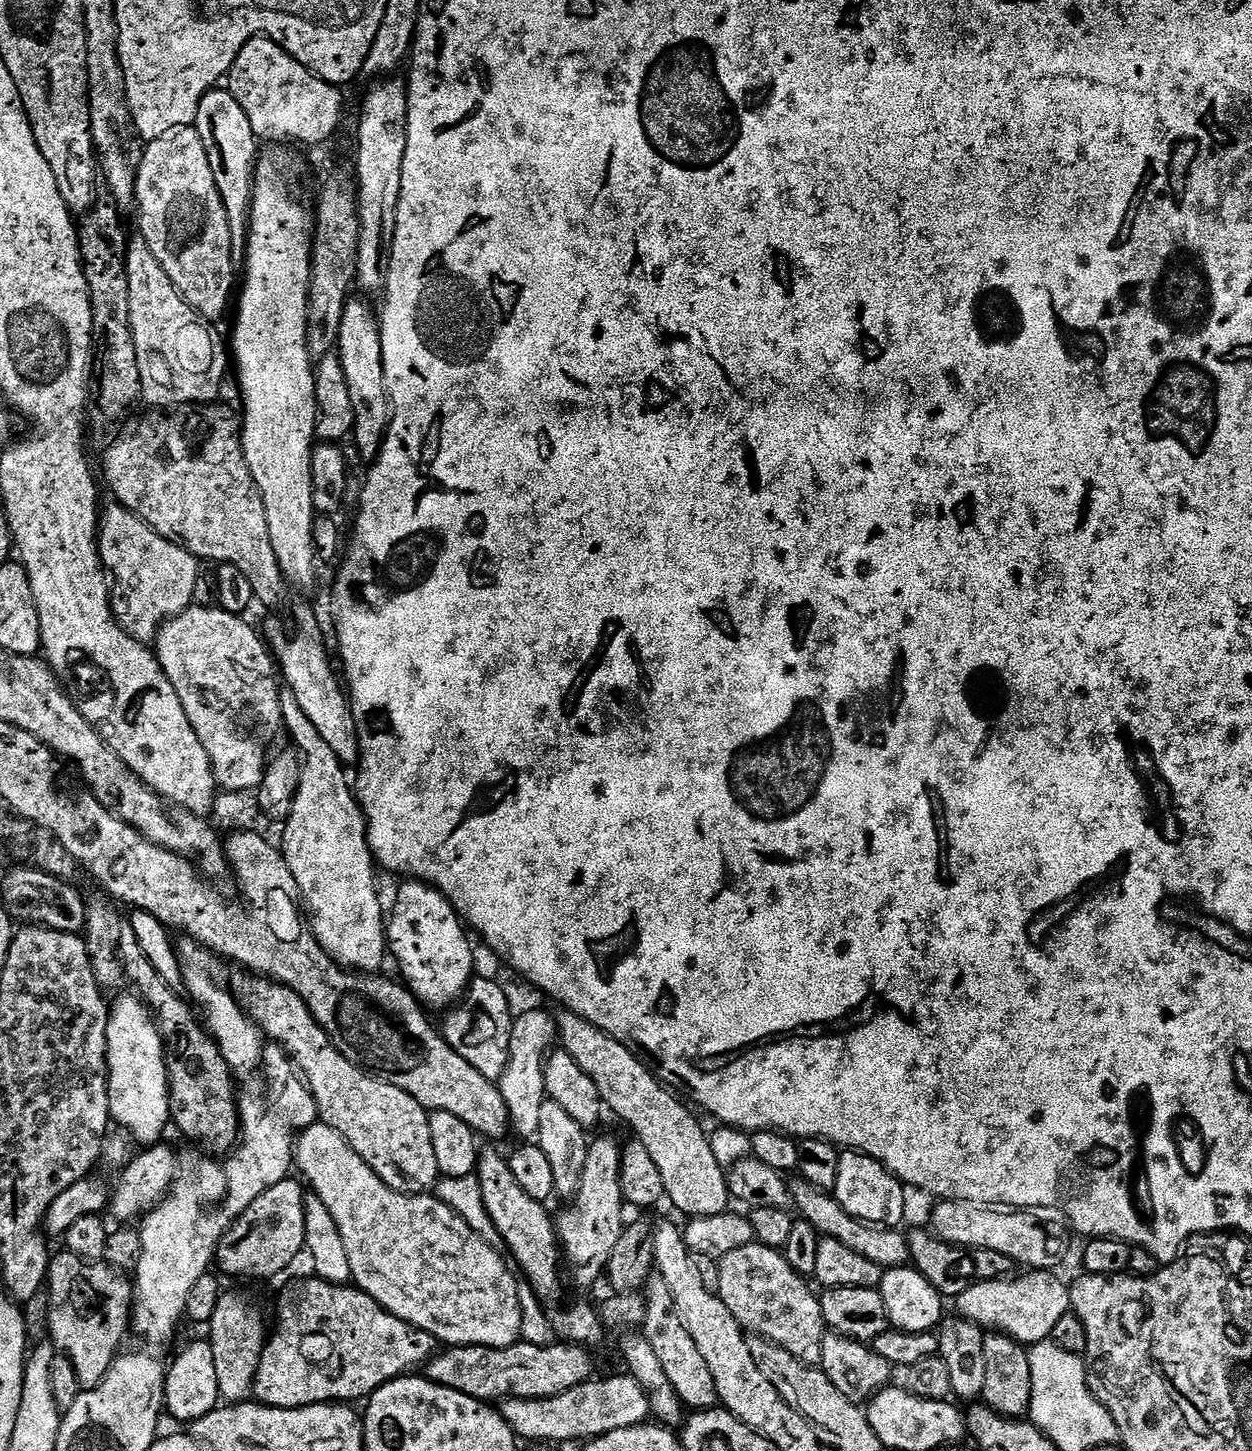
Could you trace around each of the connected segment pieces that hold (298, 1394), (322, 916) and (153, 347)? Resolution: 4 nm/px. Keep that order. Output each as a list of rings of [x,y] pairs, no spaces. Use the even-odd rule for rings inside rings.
[[[322,1279],[296,1280],[280,1292],[276,1300],[276,1329],[271,1329],[252,1383],[252,1396],[266,1407],[302,1408],[311,1404],[363,1401],[383,1384],[420,1370],[437,1355],[438,1342],[426,1330],[411,1328],[390,1315],[377,1300],[361,1288],[327,1284]]]
[[[283,687],[280,691],[280,718],[283,727],[288,727],[288,732],[292,735],[291,743],[300,752],[302,763],[300,766],[300,785],[296,791],[294,798],[294,806],[290,810],[288,819],[283,821],[284,828],[284,844],[282,843],[282,851],[284,853],[284,861],[286,866],[290,866],[290,874],[294,876],[294,888],[298,893],[299,899],[302,901],[303,911],[306,913],[306,924],[310,929],[316,941],[319,942],[324,951],[345,970],[351,970],[357,974],[376,974],[381,971],[380,967],[384,964],[384,956],[386,960],[386,908],[380,905],[380,896],[376,893],[376,872],[372,852],[368,849],[368,824],[364,821],[364,812],[360,809],[360,803],[357,802],[354,795],[353,785],[344,777],[346,772],[345,765],[341,764],[340,759],[334,754],[334,750],[330,750],[330,745],[323,740],[322,734],[318,734],[318,730],[314,730],[314,722],[310,722],[310,718],[306,718],[302,708],[298,706],[298,702],[294,698],[292,691]]]
[[[136,234],[128,241],[126,252],[126,274],[128,275],[128,301],[130,302],[130,330],[134,338],[134,350],[138,354],[138,374],[142,382],[140,395],[143,403],[153,404],[164,410],[180,410],[183,404],[188,406],[212,406],[220,396],[220,387],[224,384],[224,364],[216,360],[216,340],[207,323],[185,302],[180,291],[170,282],[162,262],[154,258],[154,250]]]

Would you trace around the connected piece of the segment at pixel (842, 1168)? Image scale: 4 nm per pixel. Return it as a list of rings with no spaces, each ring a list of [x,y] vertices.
[[[851,1150],[840,1152],[834,1195],[846,1214],[873,1226],[899,1229],[904,1220],[904,1192],[899,1178],[874,1158]]]

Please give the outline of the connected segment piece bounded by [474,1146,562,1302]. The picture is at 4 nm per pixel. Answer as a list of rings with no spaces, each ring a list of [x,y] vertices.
[[[484,1146],[479,1149],[476,1158],[474,1175],[478,1178],[482,1190],[482,1202],[494,1226],[496,1236],[504,1239],[510,1255],[516,1259],[518,1267],[524,1271],[527,1287],[540,1298],[548,1299],[560,1288],[560,1272],[562,1276],[562,1249],[556,1239],[553,1217],[541,1201],[530,1198],[518,1182],[514,1182],[514,1174],[508,1169],[508,1161],[495,1152],[495,1147]]]

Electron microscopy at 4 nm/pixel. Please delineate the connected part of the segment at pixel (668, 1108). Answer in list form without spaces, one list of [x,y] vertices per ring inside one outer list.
[[[564,1010],[559,1014],[561,1015],[558,1016],[559,1047],[566,1054],[570,1054],[570,1058],[574,1058],[574,1062],[586,1072],[590,1082],[594,1082],[594,1086],[598,1088],[601,1105],[607,1111],[609,1108],[622,1123],[629,1124],[633,1134],[636,1135],[633,1137],[639,1144],[646,1146],[646,1154],[654,1158],[654,1163],[658,1166],[658,1171],[662,1176],[667,1203],[670,1202],[678,1211],[685,1212],[685,1217],[688,1218],[713,1216],[729,1211],[730,1197],[725,1167],[714,1158],[709,1133],[707,1131],[704,1133],[703,1126],[692,1117],[693,1109],[679,1095],[673,1094],[661,1084],[652,1075],[649,1065],[636,1053],[622,1046],[622,1042],[618,1042],[612,1036],[607,1036],[605,1032],[598,1030],[593,1024],[586,1022],[581,1016],[575,1016],[570,1011]]]

